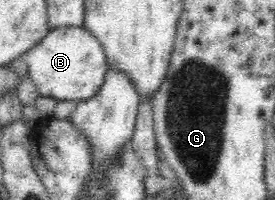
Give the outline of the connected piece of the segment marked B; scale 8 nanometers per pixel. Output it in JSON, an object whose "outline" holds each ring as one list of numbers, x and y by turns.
{"outline":[[59,27,51,29,25,54,28,75,38,94,63,100,87,100,99,92,109,69,107,55,93,33,83,27]]}

